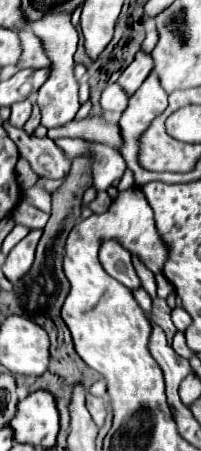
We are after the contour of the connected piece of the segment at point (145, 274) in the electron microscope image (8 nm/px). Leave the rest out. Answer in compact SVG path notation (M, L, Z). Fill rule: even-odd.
M133 256L133 266L135 266L135 270L137 270L137 274L139 274L139 278L141 278L141 282L143 282L143 288L149 292L149 296L151 298L155 298L157 294L157 286L155 286L155 276L153 276L153 272L137 258L137 256Z

